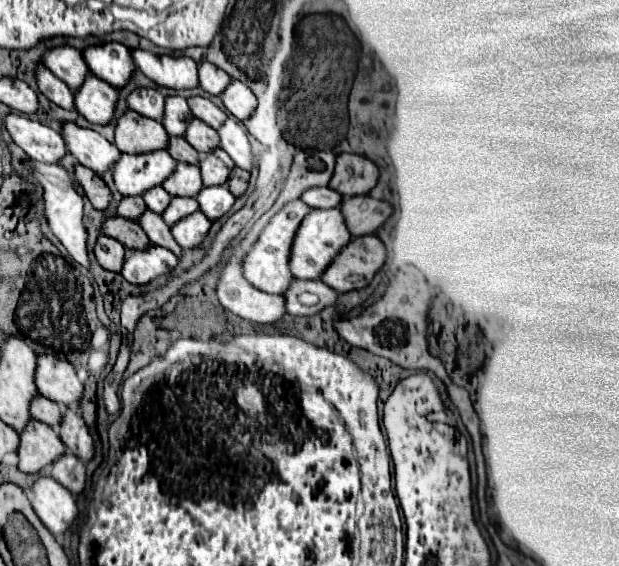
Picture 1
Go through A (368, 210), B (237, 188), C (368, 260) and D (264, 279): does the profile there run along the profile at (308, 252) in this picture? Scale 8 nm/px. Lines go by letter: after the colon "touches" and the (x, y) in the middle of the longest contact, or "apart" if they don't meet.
A: touches (345, 222)
B: apart
C: touches (335, 257)
D: touches (292, 244)

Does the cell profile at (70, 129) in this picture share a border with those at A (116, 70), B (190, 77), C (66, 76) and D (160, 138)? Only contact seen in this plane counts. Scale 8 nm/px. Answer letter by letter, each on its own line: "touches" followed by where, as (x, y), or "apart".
A: apart
B: apart
C: apart
D: touches (117, 146)

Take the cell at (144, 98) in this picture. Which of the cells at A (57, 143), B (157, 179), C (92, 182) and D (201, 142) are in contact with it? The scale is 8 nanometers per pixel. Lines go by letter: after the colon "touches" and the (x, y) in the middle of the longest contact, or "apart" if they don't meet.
A: apart
B: apart
C: apart
D: apart

